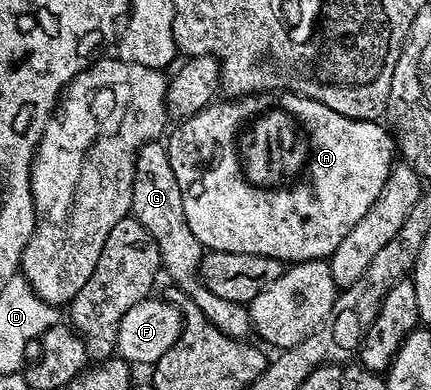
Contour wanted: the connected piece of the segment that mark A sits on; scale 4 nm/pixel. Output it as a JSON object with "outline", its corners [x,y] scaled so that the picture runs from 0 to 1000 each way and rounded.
{"outline":[[[640,233],[633,238],[596,238],[578,249],[501,256],[476,272],[462,290],[427,308],[415,333],[385,354],[392,421],[420,479],[422,518],[429,536],[429,562],[448,603],[471,628],[473,641],[550,644],[568,654],[615,654],[659,674],[752,667],[780,644],[791,613],[861,531],[886,495],[896,462],[903,459],[910,426],[921,413],[921,374],[896,318],[879,310],[831,310],[800,295],[782,295],[754,264],[735,264],[715,249],[687,238]]]}

